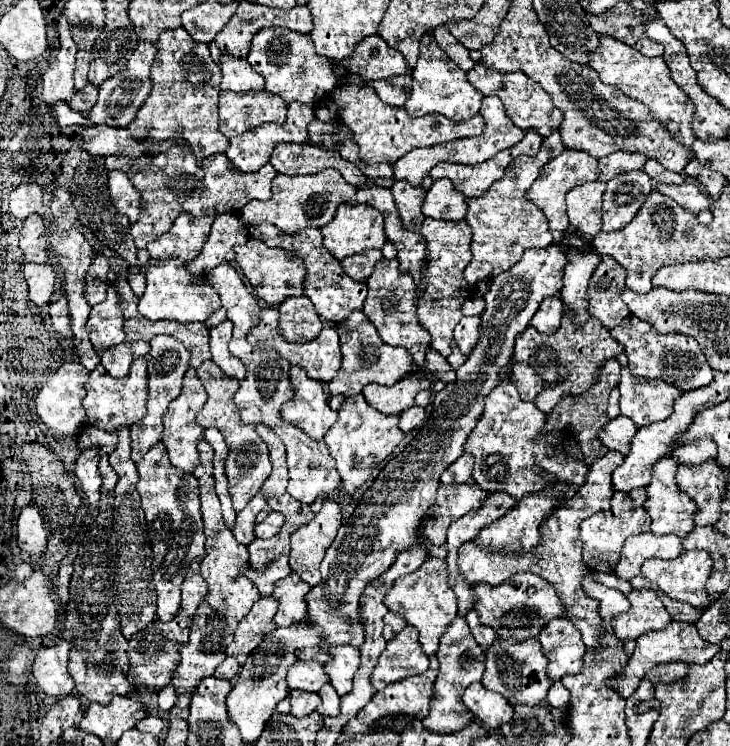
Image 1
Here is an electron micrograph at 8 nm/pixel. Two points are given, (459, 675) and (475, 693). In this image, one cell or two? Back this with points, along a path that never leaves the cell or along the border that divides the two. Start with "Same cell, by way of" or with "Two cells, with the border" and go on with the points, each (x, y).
Two cells, with the border (476, 720), (476, 717), (462, 702), (462, 694), (470, 684), (481, 682)

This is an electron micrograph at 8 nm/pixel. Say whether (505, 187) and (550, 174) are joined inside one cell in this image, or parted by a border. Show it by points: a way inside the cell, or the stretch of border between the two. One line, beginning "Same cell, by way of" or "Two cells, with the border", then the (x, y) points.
Two cells, with the border (546, 217), (531, 200), (526, 198), (526, 192), (532, 187), (536, 178), (538, 178), (542, 166), (545, 166), (550, 160), (562, 154), (565, 149)

